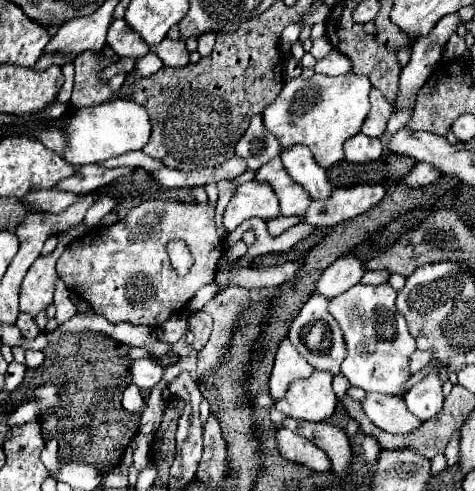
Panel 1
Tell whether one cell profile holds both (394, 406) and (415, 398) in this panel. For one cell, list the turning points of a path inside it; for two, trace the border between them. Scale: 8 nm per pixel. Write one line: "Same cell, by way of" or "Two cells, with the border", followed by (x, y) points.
Two cells, with the border (404, 398), (408, 411), (414, 417), (420, 419), (421, 422)

